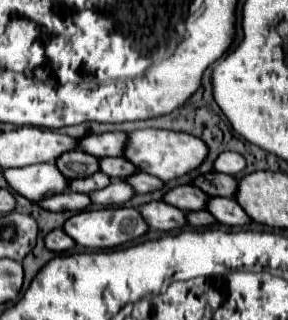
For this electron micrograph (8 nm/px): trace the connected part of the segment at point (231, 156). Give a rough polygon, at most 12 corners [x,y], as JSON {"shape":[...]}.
{"shape":[[221,152],[213,162],[217,172],[235,176],[245,168],[237,152]]}

